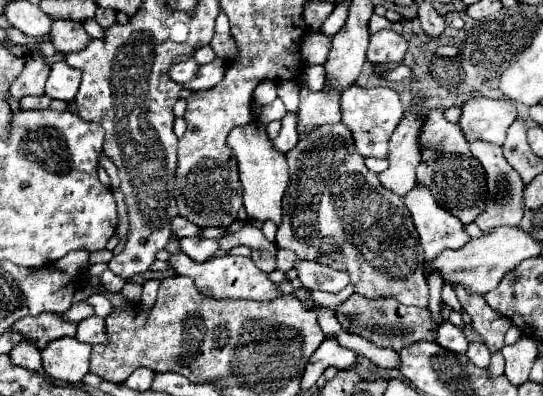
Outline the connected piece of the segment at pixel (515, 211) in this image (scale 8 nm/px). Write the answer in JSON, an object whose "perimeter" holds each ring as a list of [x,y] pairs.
{"perimeter":[[[475,141],[471,143],[471,153],[487,173],[487,195],[485,195],[487,203],[485,203],[485,211],[475,219],[477,227],[481,231],[491,231],[499,225],[519,225],[523,219],[523,191],[525,191],[525,183],[521,183],[521,177],[513,167],[509,167],[509,163],[505,163],[499,145]]]}

